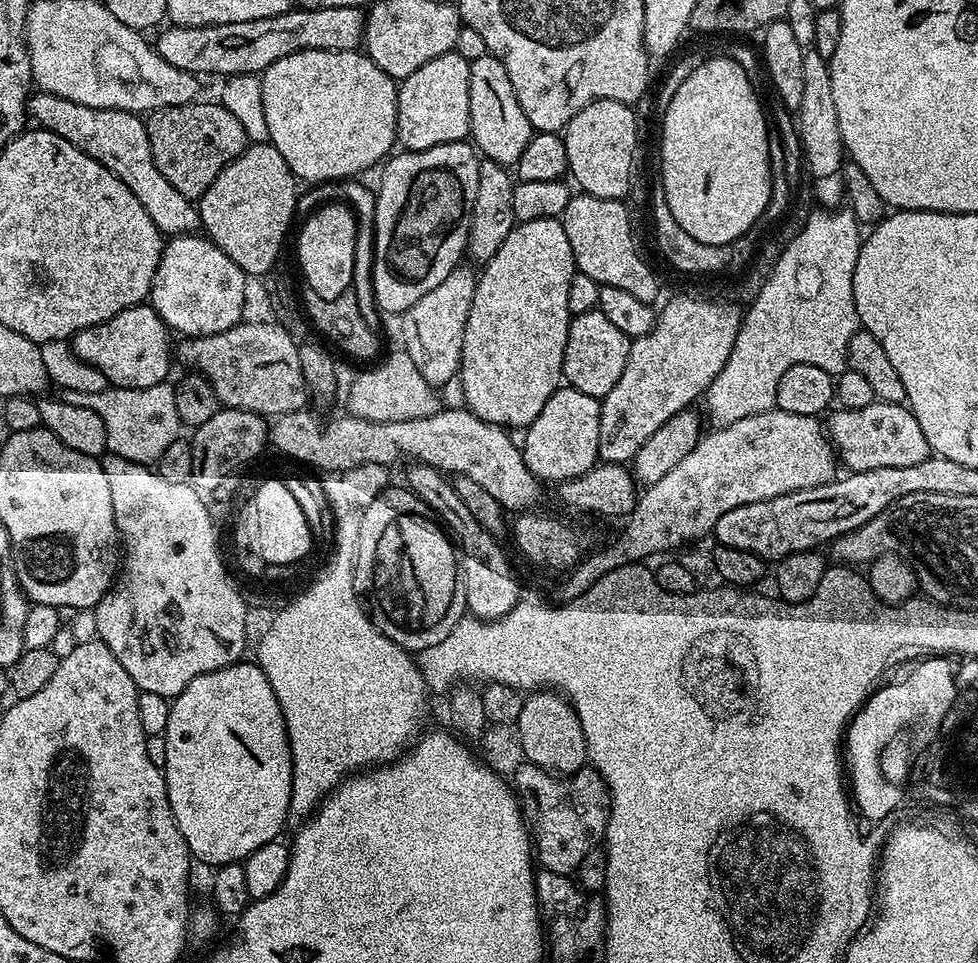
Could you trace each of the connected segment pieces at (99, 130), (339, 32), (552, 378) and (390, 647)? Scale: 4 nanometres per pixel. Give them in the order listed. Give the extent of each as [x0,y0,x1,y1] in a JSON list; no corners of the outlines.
[[26,90,201,237],[154,7,366,78],[458,219,578,430],[257,518,426,817]]

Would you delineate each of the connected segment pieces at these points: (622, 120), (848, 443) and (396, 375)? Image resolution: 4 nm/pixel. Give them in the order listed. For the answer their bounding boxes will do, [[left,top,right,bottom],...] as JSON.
[[562,100,636,200],[826,402,930,472],[347,350,441,424]]

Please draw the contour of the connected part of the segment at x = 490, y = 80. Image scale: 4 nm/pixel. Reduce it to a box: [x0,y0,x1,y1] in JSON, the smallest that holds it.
[470,55,534,166]

